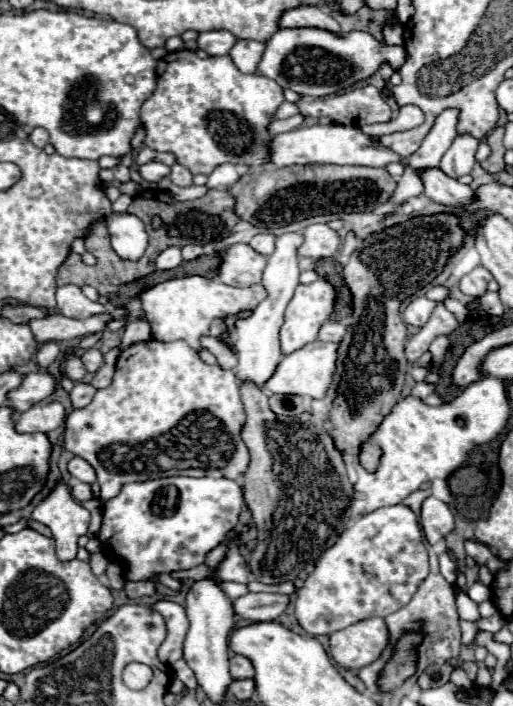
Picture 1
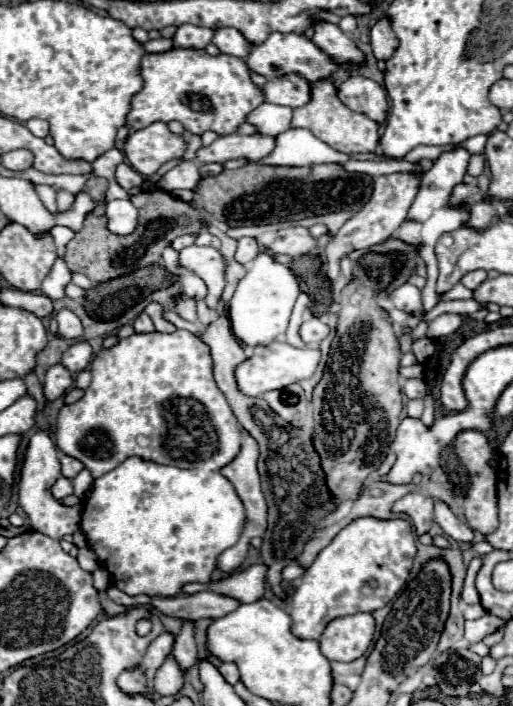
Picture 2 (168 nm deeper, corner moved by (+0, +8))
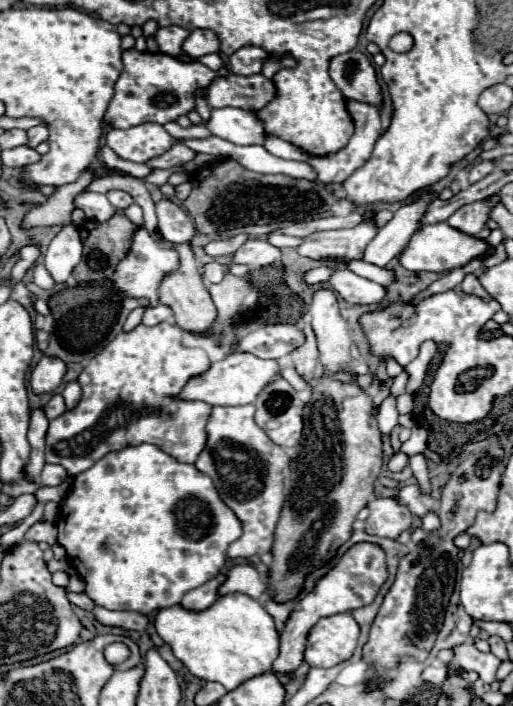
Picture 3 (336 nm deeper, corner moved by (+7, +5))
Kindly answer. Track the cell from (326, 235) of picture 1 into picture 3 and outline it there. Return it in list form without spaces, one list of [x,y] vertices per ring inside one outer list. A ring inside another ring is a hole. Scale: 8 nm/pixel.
[[[247,239],[233,253],[233,263],[241,263],[251,269],[273,265],[279,259],[281,259],[281,251],[273,245],[269,245],[265,239]]]

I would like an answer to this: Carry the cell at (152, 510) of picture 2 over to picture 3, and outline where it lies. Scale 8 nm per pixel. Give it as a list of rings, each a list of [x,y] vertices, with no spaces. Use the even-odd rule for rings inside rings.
[[[149,443],[107,453],[85,473],[75,475],[71,491],[59,507],[55,525],[59,531],[57,543],[65,549],[69,565],[85,581],[83,593],[93,603],[113,611],[137,611],[145,615],[153,613],[155,609],[177,605],[187,591],[215,577],[225,563],[227,547],[241,535],[241,523],[221,501],[211,477],[201,473],[195,465],[179,463],[165,451],[157,449],[157,445]],[[191,495],[207,501],[215,517],[215,527],[209,531],[209,537],[203,537],[201,541],[189,541],[189,537],[181,533],[173,513],[177,501]]]

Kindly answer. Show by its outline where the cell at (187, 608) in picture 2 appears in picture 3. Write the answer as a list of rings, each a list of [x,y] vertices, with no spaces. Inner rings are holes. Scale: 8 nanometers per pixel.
[[[93,607],[95,621],[107,627],[121,627],[129,631],[145,631],[145,627],[151,623],[147,615],[131,613],[131,611],[107,611],[103,607]]]

